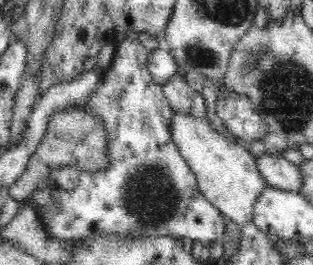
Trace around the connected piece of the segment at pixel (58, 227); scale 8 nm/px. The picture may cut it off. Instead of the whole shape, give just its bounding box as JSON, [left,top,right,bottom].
[39,30,228,244]

